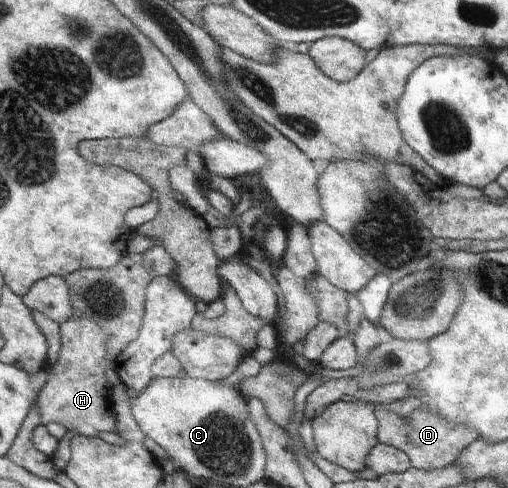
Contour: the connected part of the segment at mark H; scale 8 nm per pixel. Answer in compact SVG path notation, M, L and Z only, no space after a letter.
M71 316L65 322L60 324L61 348L59 350L58 360L52 366L49 366L47 382L39 391L37 406L41 414L41 422L46 425L49 422L57 422L63 428L70 432L77 432L89 438L98 438L101 432L116 432L115 426L115 408L112 401L112 386L107 381L105 373L112 369L115 372L117 362L107 360L107 336L105 332L97 326L95 320L89 318L73 318Z

